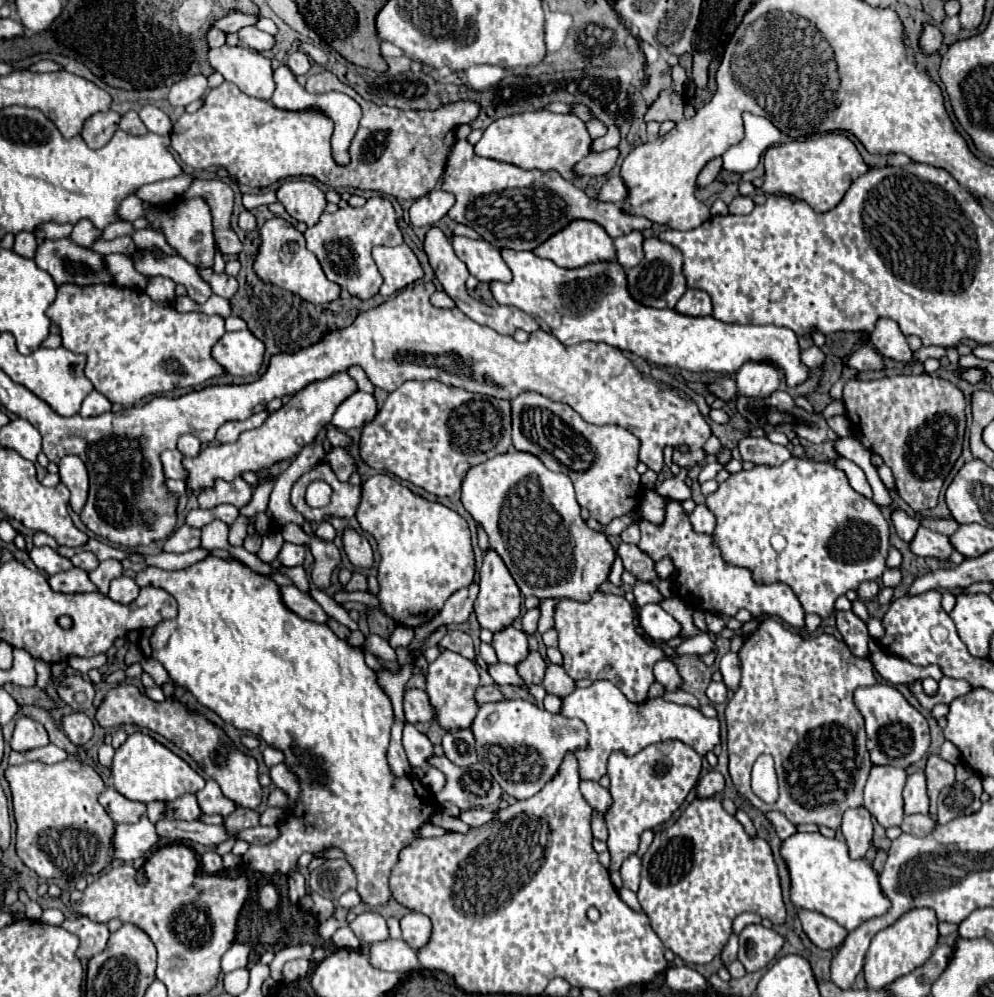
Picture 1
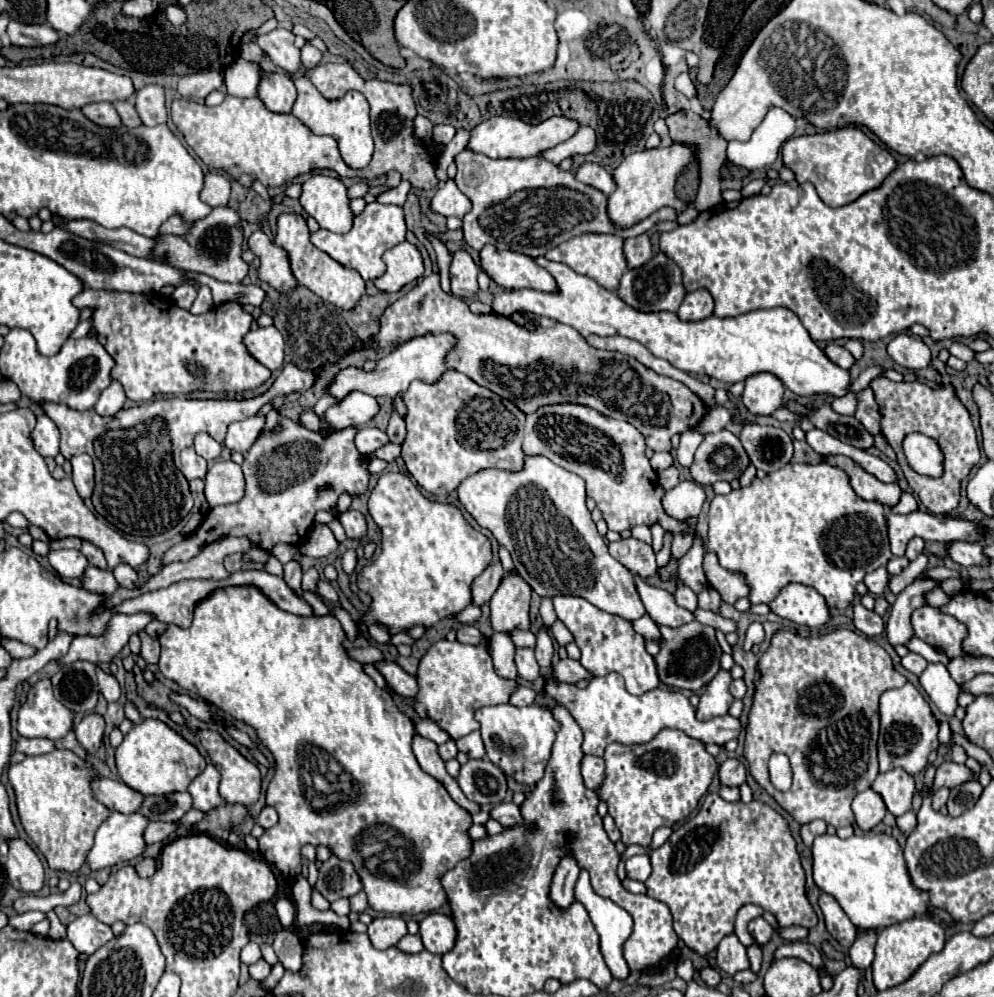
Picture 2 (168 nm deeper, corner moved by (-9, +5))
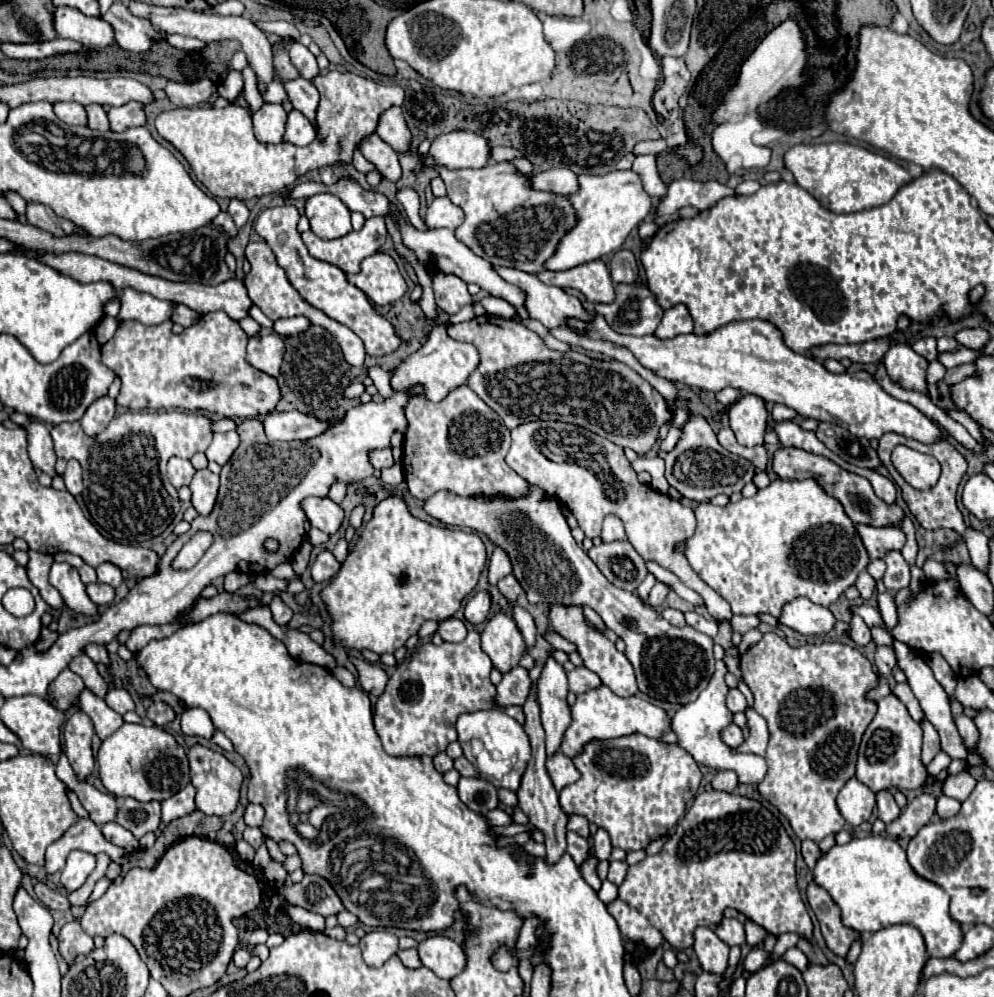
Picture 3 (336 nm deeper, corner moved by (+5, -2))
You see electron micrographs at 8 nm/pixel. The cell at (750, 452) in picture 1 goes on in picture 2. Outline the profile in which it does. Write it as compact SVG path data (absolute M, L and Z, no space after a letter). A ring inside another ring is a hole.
M746 424L742 428L740 442L758 470L774 472L792 460L792 438L780 428Z

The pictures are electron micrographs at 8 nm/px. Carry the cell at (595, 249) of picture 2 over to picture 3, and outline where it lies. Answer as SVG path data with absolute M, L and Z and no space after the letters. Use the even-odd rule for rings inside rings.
M600 259L566 271L542 271L538 279L546 285L578 289L590 303L614 301L614 285L608 267Z

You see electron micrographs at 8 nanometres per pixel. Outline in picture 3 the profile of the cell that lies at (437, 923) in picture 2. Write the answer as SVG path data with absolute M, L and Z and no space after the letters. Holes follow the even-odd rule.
M436 935L418 945L420 961L428 967L436 977L452 979L466 967L466 953L464 949L448 937Z

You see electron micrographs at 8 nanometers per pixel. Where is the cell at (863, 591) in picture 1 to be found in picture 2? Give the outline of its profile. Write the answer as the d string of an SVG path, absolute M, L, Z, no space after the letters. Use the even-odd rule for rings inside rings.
M882 566L882 568L874 570L874 572L870 572L870 574L864 578L864 584L866 584L866 588L868 588L868 592L870 592L870 594L880 596L880 594L886 590L888 580L890 580L888 570Z

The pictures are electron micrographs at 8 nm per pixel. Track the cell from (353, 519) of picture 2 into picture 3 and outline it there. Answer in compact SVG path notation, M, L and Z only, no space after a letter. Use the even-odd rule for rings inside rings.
M306 497L302 501L302 511L306 513L312 527L334 535L344 519L344 511L330 497Z

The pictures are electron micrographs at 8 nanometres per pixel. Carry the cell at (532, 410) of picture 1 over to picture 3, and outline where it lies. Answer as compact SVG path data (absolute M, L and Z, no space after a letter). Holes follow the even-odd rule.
M532 421L512 429L512 447L506 455L506 463L530 485L542 487L564 507L568 507L584 535L590 539L600 537L600 527L606 515L618 513L626 525L630 543L644 561L656 561L658 565L676 573L684 585L698 591L706 601L708 613L716 621L732 619L730 605L690 569L684 553L676 551L676 545L694 533L694 511L680 501L658 493L650 485L640 483L630 467L630 461L624 457L622 447L578 425L560 421Z

